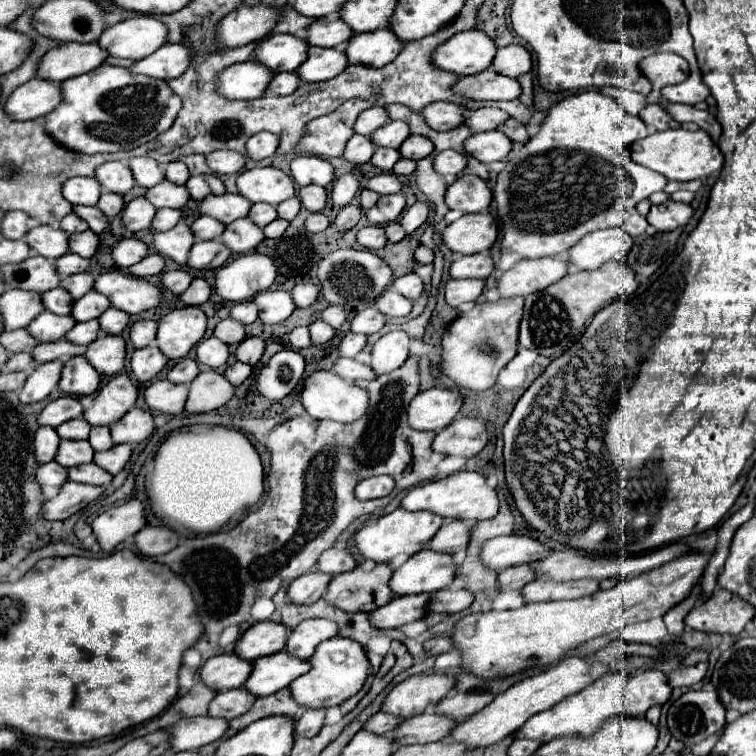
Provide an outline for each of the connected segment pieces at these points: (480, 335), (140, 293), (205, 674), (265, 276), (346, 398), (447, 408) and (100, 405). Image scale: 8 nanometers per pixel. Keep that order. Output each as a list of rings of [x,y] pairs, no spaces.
[[[508,298],[476,304],[472,310],[460,314],[442,336],[440,372],[448,376],[456,386],[466,390],[484,392],[492,388],[500,370],[516,356],[522,306],[524,298]]]
[[[120,272],[100,274],[94,282],[94,290],[104,294],[114,308],[124,310],[126,314],[138,314],[148,308],[154,308],[162,300],[162,292],[158,286],[142,278],[134,278]]]
[[[220,654],[206,660],[206,664],[200,670],[200,678],[208,688],[222,692],[222,690],[240,688],[248,678],[250,670],[252,670],[252,664],[242,660],[240,656]]]
[[[258,252],[244,254],[216,270],[214,290],[230,302],[252,300],[258,292],[268,290],[276,278],[274,262]]]
[[[320,370],[304,380],[302,404],[316,420],[328,418],[336,422],[352,422],[364,416],[368,394],[336,376],[332,370]]]
[[[430,388],[418,392],[408,406],[408,424],[414,430],[434,430],[446,428],[454,416],[460,412],[462,396],[456,390]]]
[[[122,372],[110,378],[106,386],[102,386],[88,410],[84,410],[84,420],[90,426],[110,426],[120,420],[138,398],[136,386]]]

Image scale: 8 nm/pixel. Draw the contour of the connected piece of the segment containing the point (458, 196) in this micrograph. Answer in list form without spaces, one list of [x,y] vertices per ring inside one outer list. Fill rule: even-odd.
[[[460,176],[446,190],[446,204],[450,210],[460,210],[462,214],[486,212],[492,200],[492,192],[486,182],[478,176]]]

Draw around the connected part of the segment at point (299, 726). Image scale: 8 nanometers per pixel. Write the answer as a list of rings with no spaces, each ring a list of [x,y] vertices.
[[[308,708],[308,710],[296,720],[296,734],[304,736],[304,738],[316,736],[316,734],[320,732],[322,724],[324,724],[324,716],[326,716],[326,712]]]

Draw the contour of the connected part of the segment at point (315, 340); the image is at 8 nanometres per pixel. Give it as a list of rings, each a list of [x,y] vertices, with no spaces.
[[[322,320],[312,322],[308,328],[310,328],[312,344],[326,344],[326,342],[332,340],[332,336],[334,336],[334,328],[328,326],[328,324],[324,324]]]

